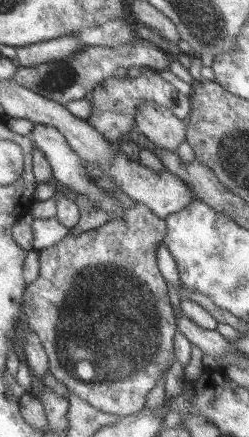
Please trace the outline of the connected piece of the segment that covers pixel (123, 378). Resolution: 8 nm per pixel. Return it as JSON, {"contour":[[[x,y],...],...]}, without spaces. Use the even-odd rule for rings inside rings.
{"contour":[[[138,204],[134,208],[124,208],[122,216],[110,216],[110,218],[112,220],[108,220],[104,226],[100,226],[96,230],[86,230],[76,236],[68,234],[58,244],[52,244],[52,248],[36,250],[40,270],[38,270],[38,278],[28,284],[28,292],[24,292],[24,314],[26,314],[26,324],[30,326],[32,332],[36,332],[36,338],[40,340],[42,350],[48,358],[48,364],[50,364],[48,372],[60,384],[64,384],[66,390],[70,390],[72,394],[76,394],[78,398],[88,402],[96,412],[102,412],[108,416],[112,414],[116,418],[126,418],[126,416],[144,412],[148,408],[148,396],[152,396],[152,392],[156,392],[156,384],[160,384],[160,380],[164,380],[164,372],[168,372],[168,368],[174,364],[174,338],[176,338],[176,334],[180,334],[180,326],[176,326],[176,312],[172,312],[172,288],[168,288],[168,278],[164,278],[164,274],[160,272],[160,264],[158,264],[158,250],[168,232],[166,220],[158,218],[144,204]]]}

